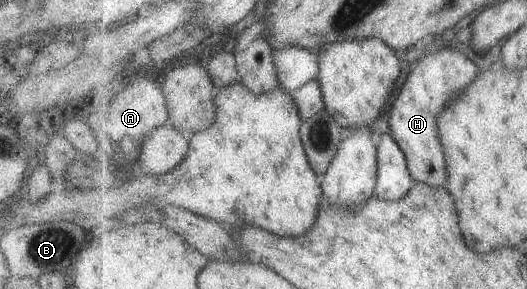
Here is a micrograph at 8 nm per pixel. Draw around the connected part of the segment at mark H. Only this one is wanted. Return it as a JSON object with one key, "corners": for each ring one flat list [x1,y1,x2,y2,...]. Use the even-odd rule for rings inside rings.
{"corners":[[444,48,435,53,412,56,412,70,402,85,400,94,388,109,389,126,397,143,405,152,409,171,416,182,449,190,449,171,445,159,445,148,439,135,439,115,454,98,467,95,468,84,478,76,478,66,462,52]]}

